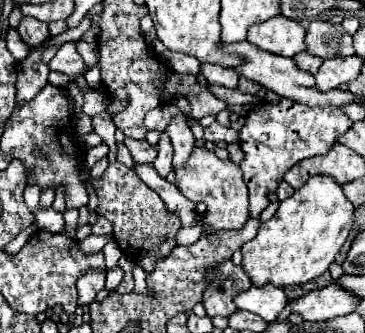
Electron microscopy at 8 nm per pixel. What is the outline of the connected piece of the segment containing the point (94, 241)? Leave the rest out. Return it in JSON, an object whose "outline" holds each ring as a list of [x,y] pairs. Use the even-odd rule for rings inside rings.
{"outline":[[[90,234],[86,240],[82,240],[82,242],[78,242],[80,244],[80,248],[84,250],[84,252],[100,252],[102,248],[104,248],[104,244],[111,240],[113,235],[107,236],[96,236],[96,234]]]}

